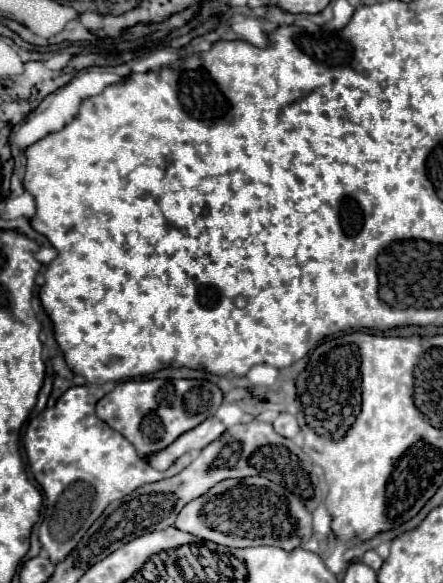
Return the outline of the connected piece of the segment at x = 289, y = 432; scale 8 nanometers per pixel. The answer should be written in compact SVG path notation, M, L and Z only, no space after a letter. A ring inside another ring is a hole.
M279 414L279 418L273 422L273 428L283 438L295 438L299 434L299 424L291 414Z

